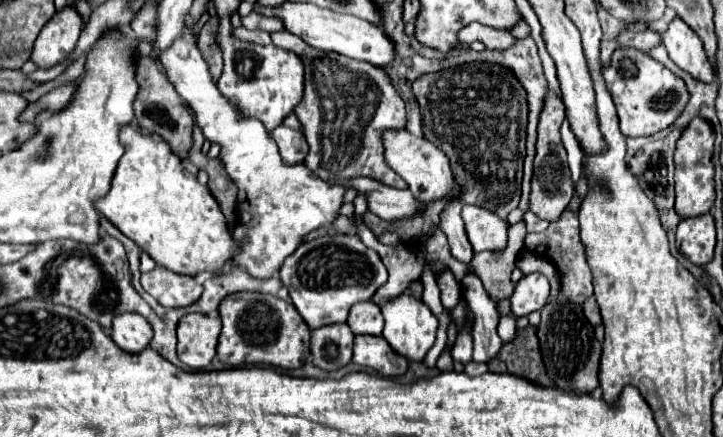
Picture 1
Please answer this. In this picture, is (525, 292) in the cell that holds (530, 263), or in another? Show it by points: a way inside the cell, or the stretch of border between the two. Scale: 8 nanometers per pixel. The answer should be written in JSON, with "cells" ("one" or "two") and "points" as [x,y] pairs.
{"cells":"two","points":[[524,275],[531,275],[532,273],[542,273],[542,275],[545,275],[548,278],[551,287],[550,297]]}

